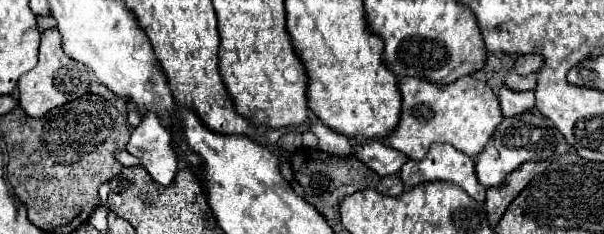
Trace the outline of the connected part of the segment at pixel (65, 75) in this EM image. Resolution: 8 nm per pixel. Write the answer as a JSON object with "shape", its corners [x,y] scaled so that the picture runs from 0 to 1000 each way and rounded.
{"shape":[[[96,128],[70,137],[63,274],[50,308],[43,308],[30,350],[30,385],[36,393],[33,453],[40,462],[40,479],[53,504],[70,504],[86,462],[96,462],[96,453],[142,402],[146,368],[149,368],[149,299],[106,231],[99,137]]]}

